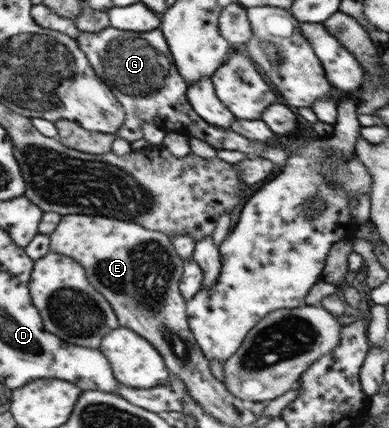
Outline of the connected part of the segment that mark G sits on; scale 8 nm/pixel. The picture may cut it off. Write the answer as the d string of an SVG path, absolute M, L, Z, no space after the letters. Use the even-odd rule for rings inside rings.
M108 26L96 33L80 31L76 40L93 71L104 80L116 100L123 106L125 125L117 131L119 142L132 143L142 139L141 125L154 124L164 132L177 132L183 136L206 141L214 149L232 149L246 155L269 160L281 169L288 163L289 151L279 145L266 145L250 141L235 131L204 121L187 99L187 83L178 73L166 39L159 28L146 33L124 31Z

